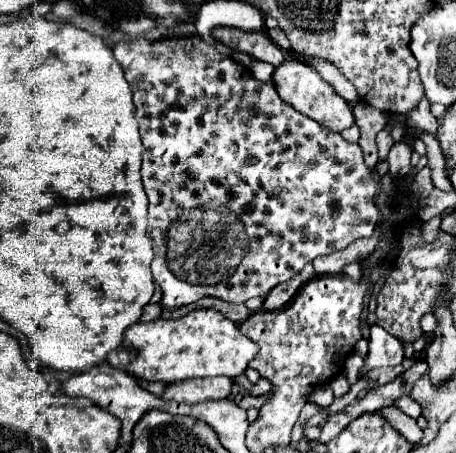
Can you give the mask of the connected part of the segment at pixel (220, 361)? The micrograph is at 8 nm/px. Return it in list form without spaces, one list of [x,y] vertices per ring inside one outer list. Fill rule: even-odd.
[[[194,309],[180,319],[154,319],[148,323],[134,323],[132,327],[126,329],[122,345],[114,353],[116,359],[112,359],[112,353],[110,353],[108,363],[112,367],[124,369],[146,381],[174,383],[174,381],[184,381],[184,379],[192,379],[192,377],[216,377],[216,375],[226,375],[226,377],[234,379],[246,371],[248,363],[256,357],[256,353],[258,353],[258,345],[254,341],[250,341],[246,335],[242,335],[238,325],[234,321],[230,321],[228,317],[224,317],[220,311]]]

